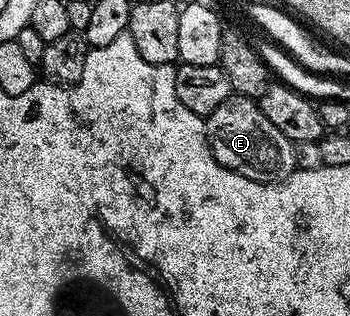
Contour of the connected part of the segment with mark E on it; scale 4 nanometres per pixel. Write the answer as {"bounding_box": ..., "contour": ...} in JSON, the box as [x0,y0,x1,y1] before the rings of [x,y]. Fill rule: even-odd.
{"bounding_box":[205,93,297,183],"contour":[[[233,93],[225,101],[221,101],[221,105],[217,105],[217,109],[213,109],[211,115],[206,116],[205,122],[207,140],[213,157],[225,169],[241,173],[241,177],[249,177],[249,181],[258,183],[279,183],[297,170],[291,139],[285,137],[285,133],[281,133],[281,129],[277,129],[277,125],[273,125],[273,121],[269,121],[269,117],[265,117],[265,113],[259,108],[256,100],[246,99],[244,95]]]}

